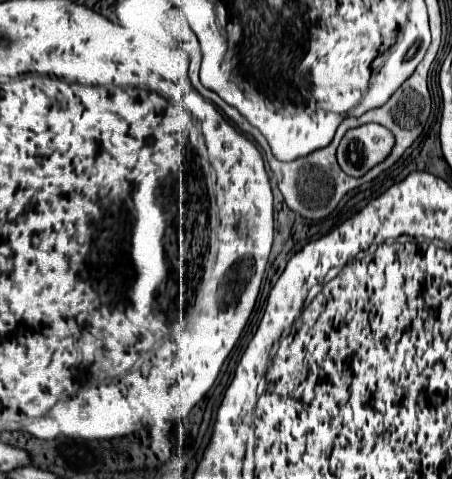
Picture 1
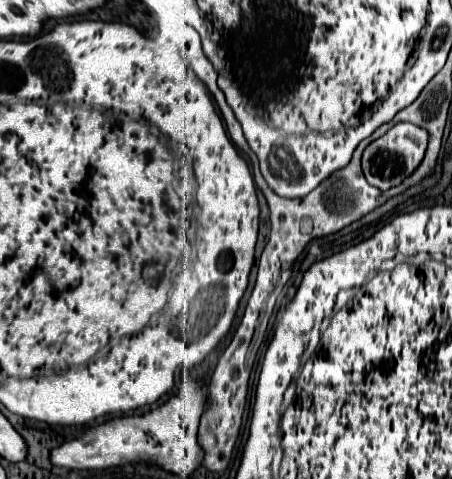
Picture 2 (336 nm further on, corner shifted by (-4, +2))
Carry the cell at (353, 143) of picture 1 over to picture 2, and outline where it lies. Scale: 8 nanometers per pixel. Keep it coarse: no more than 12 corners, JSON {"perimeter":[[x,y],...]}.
{"perimeter":[[398,122],[364,148],[362,172],[380,190],[420,164],[426,130]]}

